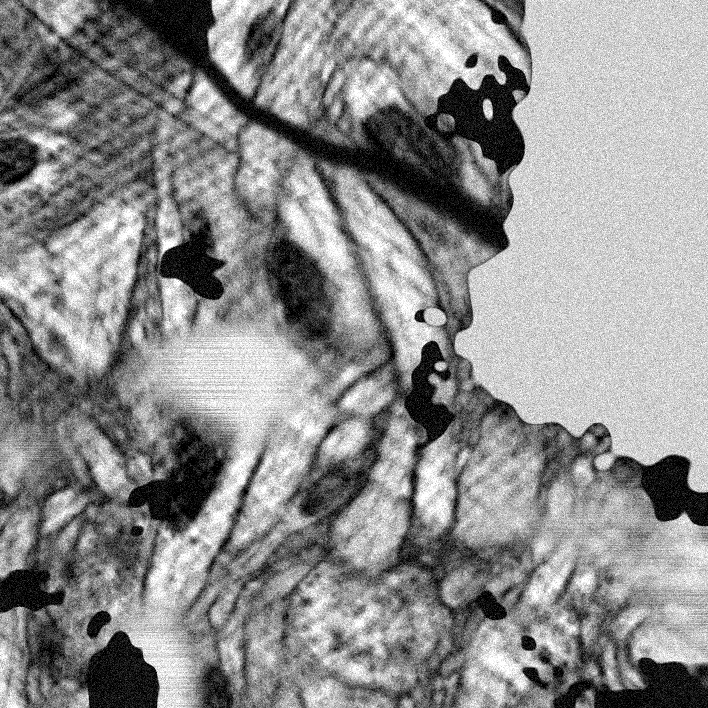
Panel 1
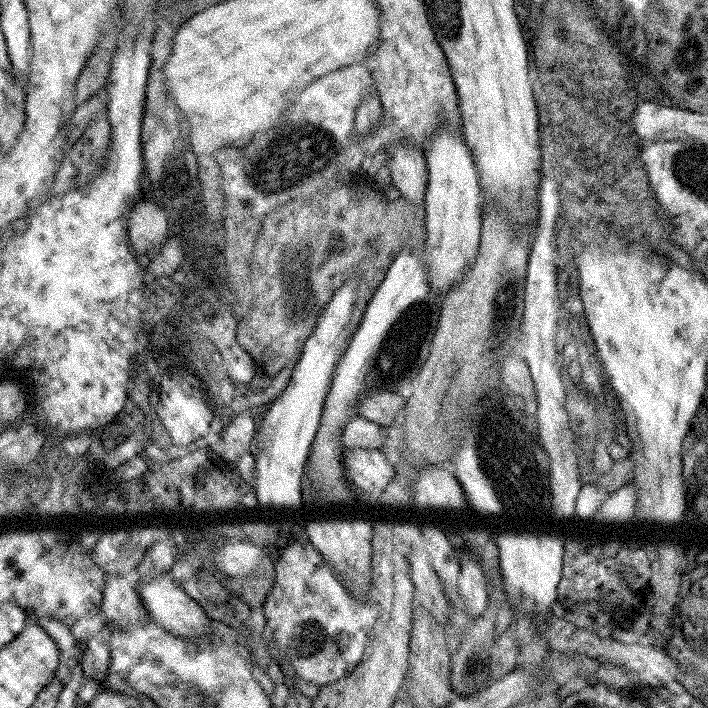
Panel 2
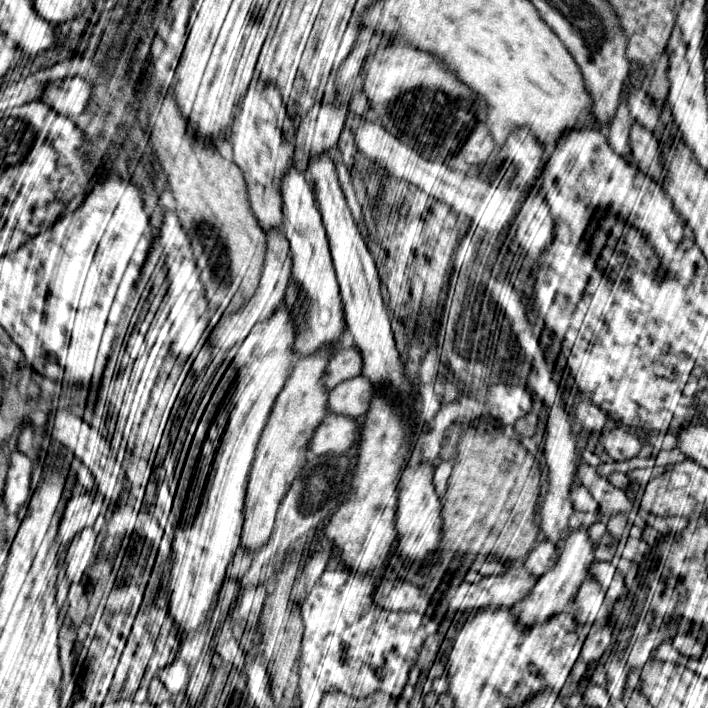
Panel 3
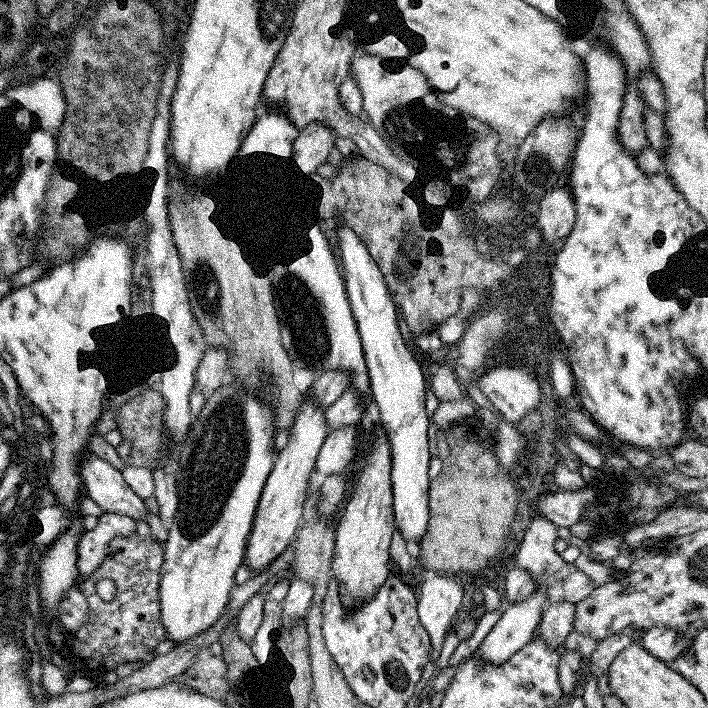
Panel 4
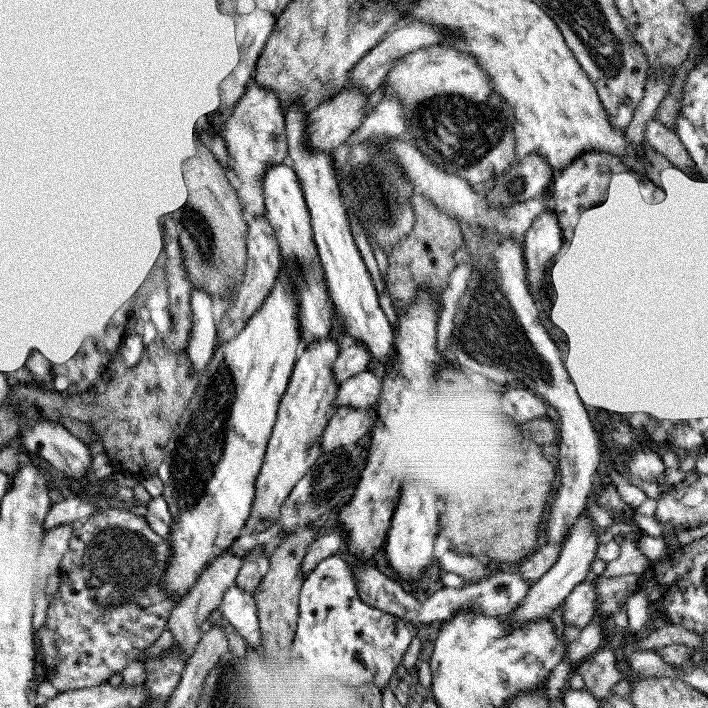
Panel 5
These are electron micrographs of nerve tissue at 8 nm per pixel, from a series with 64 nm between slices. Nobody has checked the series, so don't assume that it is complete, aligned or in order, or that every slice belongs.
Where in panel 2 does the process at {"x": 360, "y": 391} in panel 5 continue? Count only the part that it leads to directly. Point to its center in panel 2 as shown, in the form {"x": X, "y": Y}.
{"x": 358, "y": 434}

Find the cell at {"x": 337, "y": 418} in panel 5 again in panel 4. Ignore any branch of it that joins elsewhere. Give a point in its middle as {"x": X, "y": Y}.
{"x": 338, "y": 450}

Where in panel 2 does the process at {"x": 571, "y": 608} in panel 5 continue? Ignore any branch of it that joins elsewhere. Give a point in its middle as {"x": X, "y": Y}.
{"x": 120, "y": 606}

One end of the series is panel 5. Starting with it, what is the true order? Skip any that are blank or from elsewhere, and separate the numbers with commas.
5, 3, 1, 4, 2

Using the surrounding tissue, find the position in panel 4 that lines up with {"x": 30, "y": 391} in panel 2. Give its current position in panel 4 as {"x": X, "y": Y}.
{"x": 684, "y": 404}

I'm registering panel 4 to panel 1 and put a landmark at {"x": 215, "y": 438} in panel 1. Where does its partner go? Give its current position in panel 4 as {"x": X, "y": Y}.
{"x": 226, "y": 449}

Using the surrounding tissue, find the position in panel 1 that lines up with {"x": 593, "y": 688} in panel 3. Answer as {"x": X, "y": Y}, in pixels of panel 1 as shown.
{"x": 586, "y": 661}

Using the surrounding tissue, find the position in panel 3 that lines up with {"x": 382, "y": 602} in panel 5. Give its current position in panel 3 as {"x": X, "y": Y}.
{"x": 390, "y": 604}

